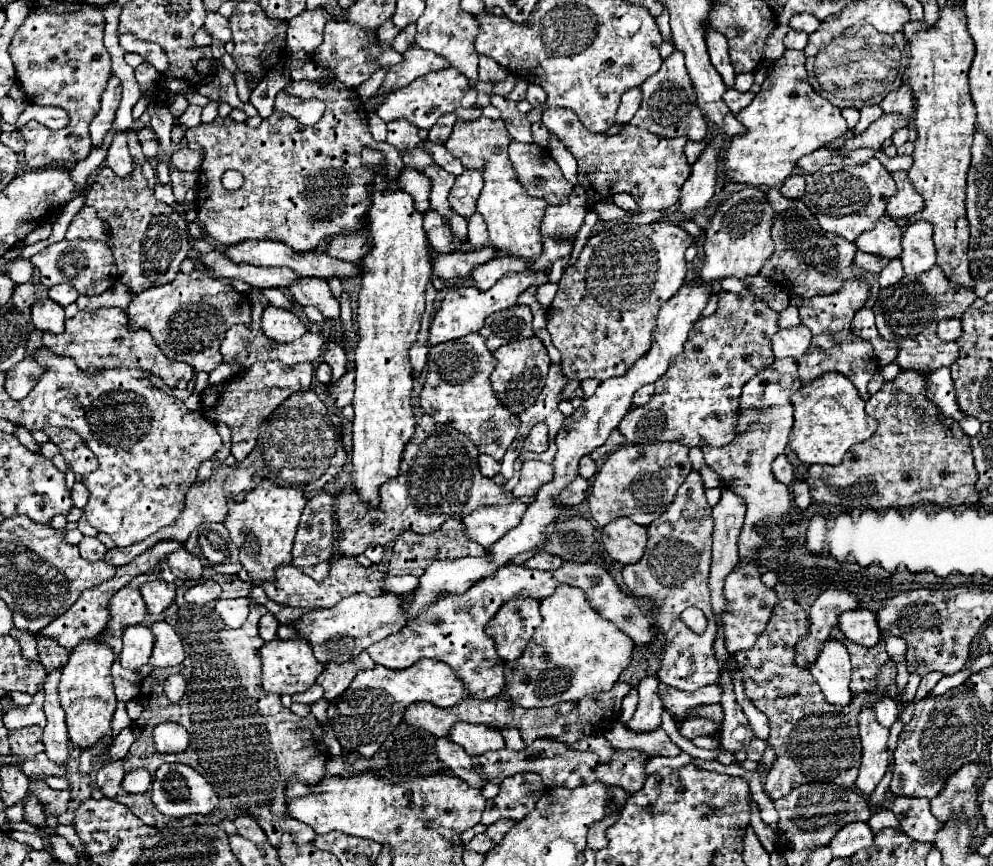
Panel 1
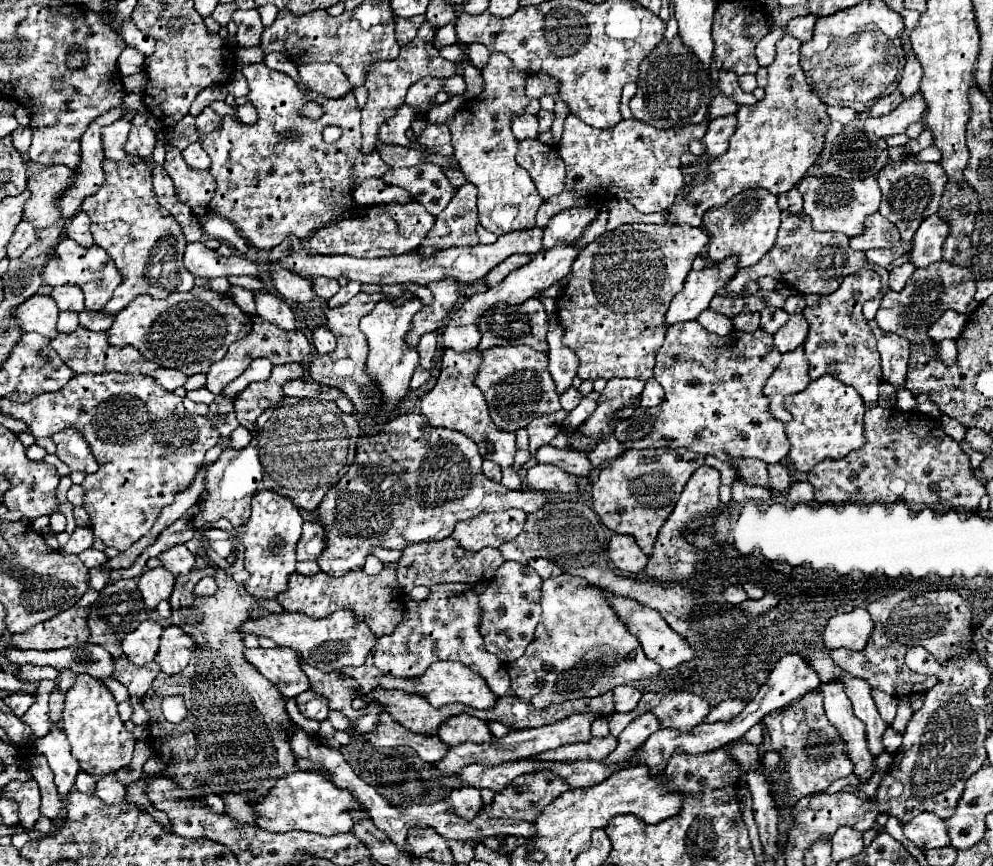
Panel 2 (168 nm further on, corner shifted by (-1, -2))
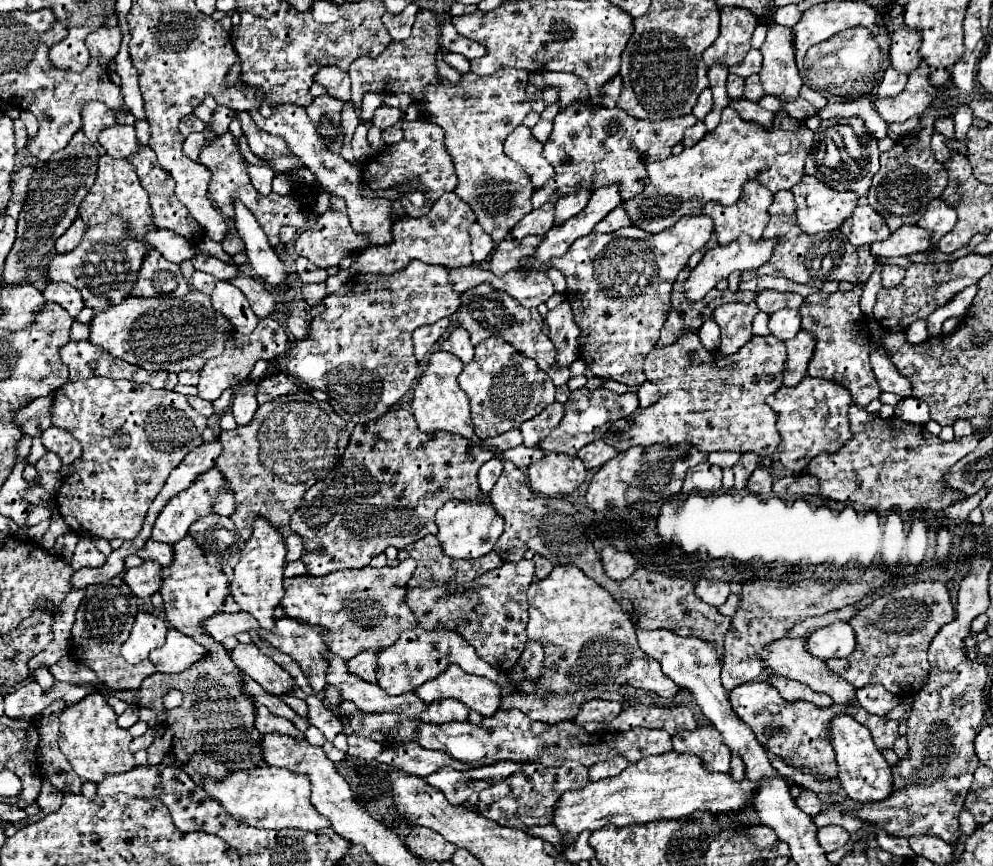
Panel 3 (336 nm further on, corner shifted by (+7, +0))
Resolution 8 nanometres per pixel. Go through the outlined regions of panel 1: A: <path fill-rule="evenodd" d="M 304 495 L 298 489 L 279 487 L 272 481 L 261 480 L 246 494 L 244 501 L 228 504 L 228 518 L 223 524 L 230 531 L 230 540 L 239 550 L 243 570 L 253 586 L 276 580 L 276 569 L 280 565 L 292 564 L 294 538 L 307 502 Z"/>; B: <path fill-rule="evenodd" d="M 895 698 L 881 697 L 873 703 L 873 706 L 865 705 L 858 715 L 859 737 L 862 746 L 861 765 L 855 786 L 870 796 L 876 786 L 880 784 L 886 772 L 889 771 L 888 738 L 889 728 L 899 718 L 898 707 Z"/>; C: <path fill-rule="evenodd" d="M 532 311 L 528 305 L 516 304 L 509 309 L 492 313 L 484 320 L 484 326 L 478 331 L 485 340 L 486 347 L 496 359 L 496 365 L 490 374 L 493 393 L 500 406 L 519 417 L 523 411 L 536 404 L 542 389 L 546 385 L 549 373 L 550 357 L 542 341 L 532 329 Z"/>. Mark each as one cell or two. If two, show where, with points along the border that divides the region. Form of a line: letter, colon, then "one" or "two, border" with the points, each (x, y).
A: one
B: two, border (873, 706), (872, 710), (875, 718), (888, 728)
C: two, border (535, 336), (506, 342), (491, 351)

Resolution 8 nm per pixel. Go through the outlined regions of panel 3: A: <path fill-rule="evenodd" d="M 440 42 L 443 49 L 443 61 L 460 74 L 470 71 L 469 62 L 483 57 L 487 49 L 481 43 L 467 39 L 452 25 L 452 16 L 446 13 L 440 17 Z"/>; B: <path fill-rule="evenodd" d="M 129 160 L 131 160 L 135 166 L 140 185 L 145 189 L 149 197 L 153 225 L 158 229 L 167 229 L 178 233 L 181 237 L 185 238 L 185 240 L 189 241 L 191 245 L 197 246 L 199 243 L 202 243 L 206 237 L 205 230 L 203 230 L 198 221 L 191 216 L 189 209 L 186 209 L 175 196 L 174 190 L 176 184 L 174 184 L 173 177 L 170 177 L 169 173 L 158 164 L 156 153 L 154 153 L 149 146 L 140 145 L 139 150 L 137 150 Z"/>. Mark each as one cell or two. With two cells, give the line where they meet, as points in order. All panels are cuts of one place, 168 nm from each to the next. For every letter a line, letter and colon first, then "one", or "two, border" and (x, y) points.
A: two, border (443, 50), (459, 53), (469, 61)
B: one

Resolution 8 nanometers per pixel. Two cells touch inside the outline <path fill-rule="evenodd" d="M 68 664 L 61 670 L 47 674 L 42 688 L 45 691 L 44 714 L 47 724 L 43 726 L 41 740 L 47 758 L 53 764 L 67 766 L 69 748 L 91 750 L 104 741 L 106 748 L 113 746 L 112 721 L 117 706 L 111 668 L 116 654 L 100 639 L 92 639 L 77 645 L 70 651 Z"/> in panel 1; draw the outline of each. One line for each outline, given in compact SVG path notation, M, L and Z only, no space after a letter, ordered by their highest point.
M92 639L77 645L70 651L68 664L61 669L58 684L59 703L64 711L69 734L69 742L73 748L91 750L94 745L104 741L106 748L113 746L112 721L117 706L111 668L116 654L111 647L100 639Z
M61 670L47 674L42 688L45 691L44 714L47 717L47 724L43 726L41 740L44 742L47 758L53 764L67 766L70 757L69 734L66 718L59 703L58 684L61 678Z

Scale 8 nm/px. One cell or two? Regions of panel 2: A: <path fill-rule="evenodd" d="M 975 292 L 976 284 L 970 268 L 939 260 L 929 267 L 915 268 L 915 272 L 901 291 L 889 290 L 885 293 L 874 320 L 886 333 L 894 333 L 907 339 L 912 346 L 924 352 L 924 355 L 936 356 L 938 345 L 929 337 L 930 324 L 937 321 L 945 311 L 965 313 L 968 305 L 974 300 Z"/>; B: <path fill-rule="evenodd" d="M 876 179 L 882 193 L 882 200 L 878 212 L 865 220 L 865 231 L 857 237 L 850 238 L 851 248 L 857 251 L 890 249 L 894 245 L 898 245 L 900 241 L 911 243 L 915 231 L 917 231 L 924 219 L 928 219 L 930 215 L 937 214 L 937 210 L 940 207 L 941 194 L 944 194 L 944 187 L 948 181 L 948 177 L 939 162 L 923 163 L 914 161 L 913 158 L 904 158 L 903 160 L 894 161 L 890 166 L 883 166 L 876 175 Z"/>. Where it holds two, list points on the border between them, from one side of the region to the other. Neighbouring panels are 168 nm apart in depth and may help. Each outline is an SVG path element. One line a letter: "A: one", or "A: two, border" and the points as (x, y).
A: one
B: two, border (877, 212), (888, 218), (896, 226), (901, 240)

